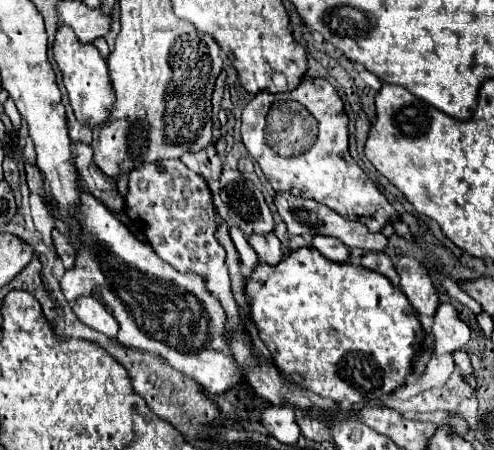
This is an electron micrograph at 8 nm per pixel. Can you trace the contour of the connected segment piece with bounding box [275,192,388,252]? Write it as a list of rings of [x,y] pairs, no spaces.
[[[277,192],[275,194],[275,206],[279,216],[283,218],[283,222],[287,224],[289,234],[299,234],[299,236],[315,236],[315,234],[323,234],[323,236],[333,236],[339,238],[347,248],[363,248],[364,251],[384,251],[388,244],[388,238],[385,238],[381,232],[373,234],[367,230],[365,224],[357,222],[357,220],[347,220],[343,216],[339,216],[337,212],[333,212],[331,208],[327,208],[325,204],[319,204],[315,200],[309,198],[299,198],[293,196],[291,192]]]

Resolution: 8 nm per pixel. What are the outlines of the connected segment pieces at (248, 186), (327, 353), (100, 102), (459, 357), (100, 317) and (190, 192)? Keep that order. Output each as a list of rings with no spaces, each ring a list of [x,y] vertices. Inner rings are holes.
[[[225,168],[219,182],[221,200],[229,208],[233,226],[241,228],[245,236],[273,232],[273,214],[265,204],[261,190],[249,178],[245,178],[245,174],[241,174],[239,170]]]
[[[313,248],[289,252],[277,266],[259,264],[251,278],[247,278],[245,288],[251,304],[251,322],[259,330],[259,338],[269,348],[277,368],[301,388],[333,402],[377,402],[381,396],[391,394],[405,384],[413,370],[413,356],[423,348],[425,330],[419,314],[399,288],[379,272],[349,262],[331,262]]]
[[[59,26],[53,44],[53,56],[63,72],[63,84],[69,92],[69,102],[73,106],[77,120],[83,126],[91,126],[91,128],[103,124],[111,114],[115,102],[115,90],[111,86],[107,62],[101,58],[99,50],[93,44],[81,44],[79,40],[75,40],[75,32],[71,32],[71,28]]]
[[[465,350],[455,352],[455,354],[453,354],[453,358],[455,358],[455,364],[457,364],[457,368],[461,370],[461,374],[463,374],[463,376],[469,376],[469,374],[473,372],[473,368],[471,368],[471,360],[469,360],[469,356],[467,356],[467,352],[465,352]]]
[[[79,298],[79,300],[73,304],[73,310],[75,310],[77,318],[79,318],[83,324],[87,324],[87,326],[103,332],[103,334],[107,334],[109,338],[115,338],[115,336],[117,336],[119,324],[113,320],[113,316],[105,310],[105,306],[103,306],[99,300]]]
[[[161,160],[155,164],[143,164],[135,172],[129,172],[129,192],[125,196],[125,212],[143,230],[153,250],[171,266],[183,272],[199,272],[207,276],[207,286],[223,304],[227,316],[231,316],[231,330],[239,328],[241,316],[235,304],[229,272],[225,266],[225,250],[215,238],[215,212],[207,182],[191,172],[181,160]]]

